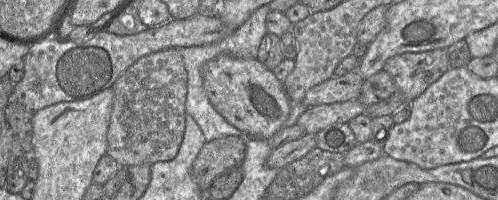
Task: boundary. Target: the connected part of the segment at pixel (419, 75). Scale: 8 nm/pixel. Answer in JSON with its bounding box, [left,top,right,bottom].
[383,49,450,104]

